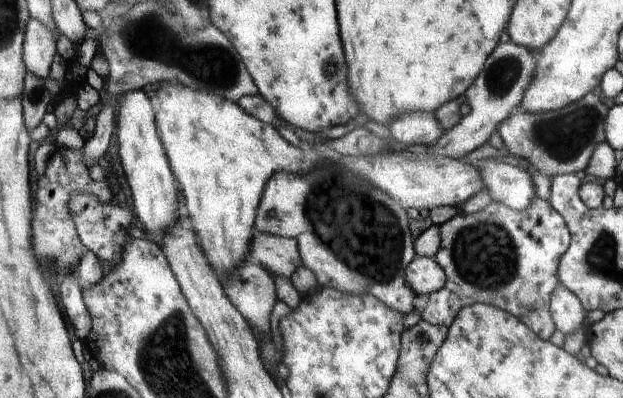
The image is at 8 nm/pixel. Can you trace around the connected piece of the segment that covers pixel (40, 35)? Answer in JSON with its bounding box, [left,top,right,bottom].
[25,18,59,79]

